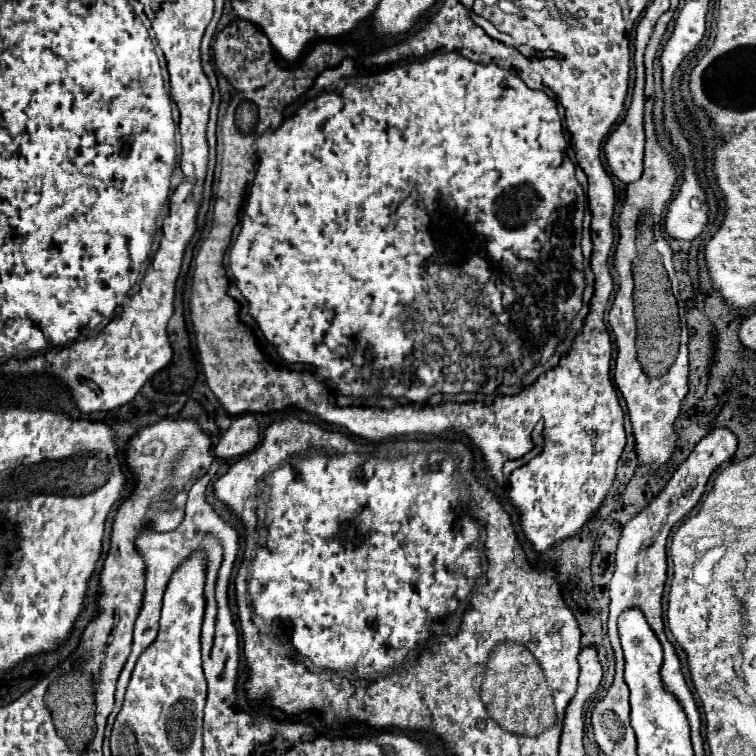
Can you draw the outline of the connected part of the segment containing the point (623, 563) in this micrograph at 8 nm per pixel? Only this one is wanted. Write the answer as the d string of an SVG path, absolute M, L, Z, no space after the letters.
M714 428L710 430L692 450L692 454L678 466L678 470L672 474L668 484L662 488L662 492L646 506L642 508L622 530L618 550L616 550L616 570L610 580L610 618L608 618L608 632L612 632L610 644L616 644L618 628L616 620L620 616L620 610L638 606L658 640L668 640L664 634L664 622L662 622L662 596L664 596L664 584L666 584L666 540L672 530L672 526L682 520L700 500L704 494L704 486L710 478L710 474L726 460L732 458L736 452L736 436L728 428Z

